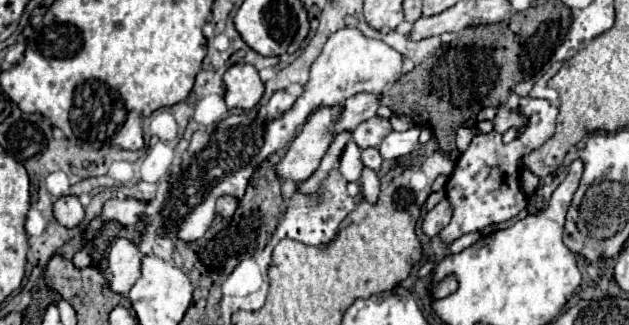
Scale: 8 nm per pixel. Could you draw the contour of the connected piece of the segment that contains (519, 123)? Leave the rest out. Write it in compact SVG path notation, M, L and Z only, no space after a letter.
M500 106L498 108L498 114L494 118L494 130L498 132L506 132L508 128L522 128L524 126L524 116L520 112L514 112L514 110L508 110L506 106Z

